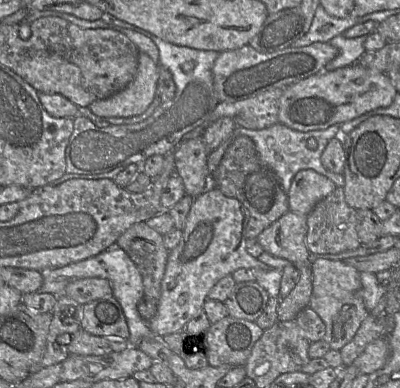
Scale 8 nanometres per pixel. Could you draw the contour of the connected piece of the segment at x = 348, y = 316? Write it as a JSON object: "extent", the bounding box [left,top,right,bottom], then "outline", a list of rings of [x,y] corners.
{"extent":[309,257,369,351],"outline":[[[311,257],[312,294],[309,308],[314,310],[325,324],[324,340],[331,349],[340,351],[355,336],[369,311],[361,297],[360,272],[343,260]]]}

